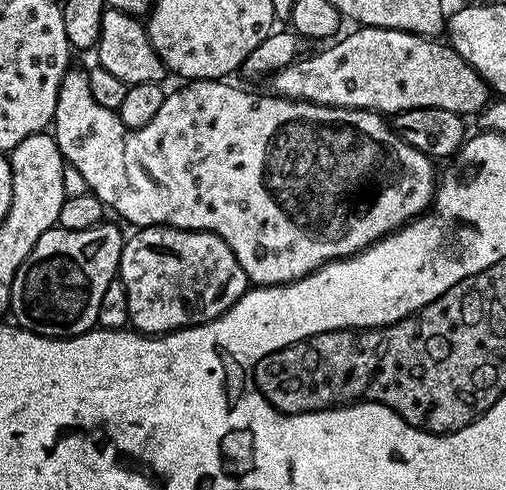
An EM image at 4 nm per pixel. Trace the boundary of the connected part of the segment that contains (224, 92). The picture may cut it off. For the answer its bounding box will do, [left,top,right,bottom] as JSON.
[54,68,438,286]

